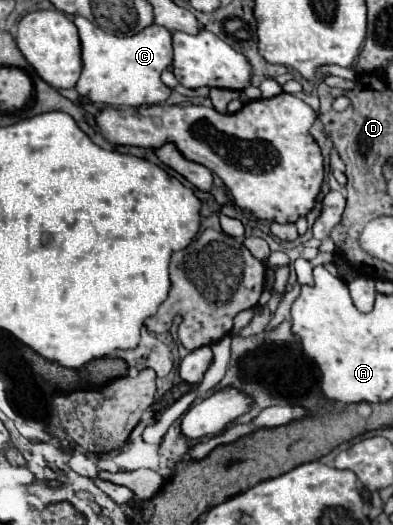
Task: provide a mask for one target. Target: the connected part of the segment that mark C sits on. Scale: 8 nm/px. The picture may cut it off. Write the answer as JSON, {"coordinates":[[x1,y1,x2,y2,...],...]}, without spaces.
{"coordinates":[[76,16,74,24,80,34,82,74,76,90,98,104,142,106,160,104,170,96,170,88,162,84,160,74,172,64,172,32,164,26,148,26,134,36,106,34,90,20]]}

